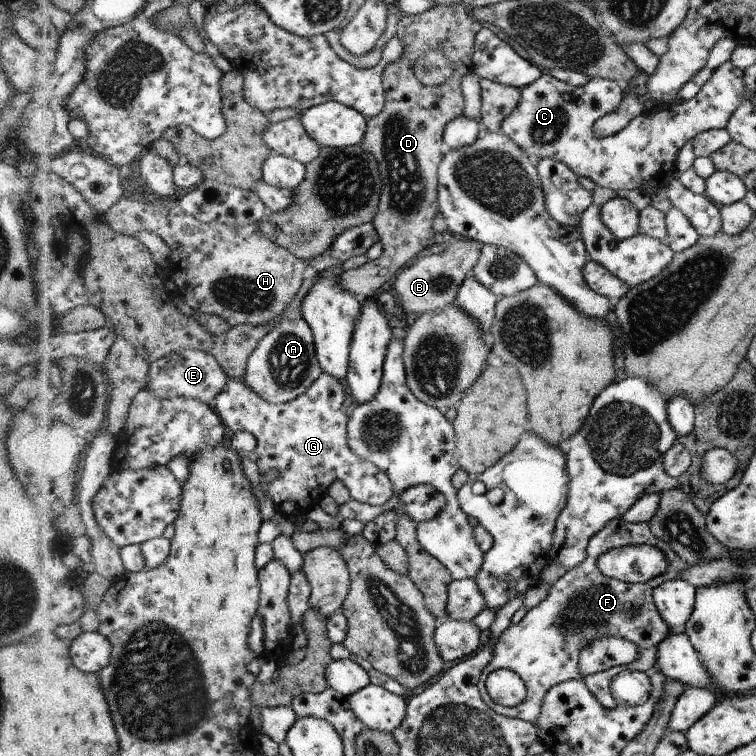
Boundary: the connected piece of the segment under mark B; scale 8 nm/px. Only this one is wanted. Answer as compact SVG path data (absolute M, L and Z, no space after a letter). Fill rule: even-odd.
M463 238L459 242L451 242L441 254L422 254L418 262L404 268L394 280L393 292L403 314L420 314L444 309L452 306L459 293L462 282L471 275L479 261L480 248L470 240Z

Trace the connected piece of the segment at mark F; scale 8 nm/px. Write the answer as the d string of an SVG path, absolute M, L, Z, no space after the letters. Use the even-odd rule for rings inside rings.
M620 516L612 520L590 541L587 559L574 569L568 569L566 574L551 586L548 596L535 608L528 610L519 624L512 624L493 644L491 662L484 668L479 679L479 694L483 702L493 712L504 717L513 717L536 725L548 690L567 680L582 679L601 706L606 709L619 708L612 692L616 676L623 671L645 673L655 667L658 663L658 647L672 632L654 602L653 592L665 581L682 579L684 574L687 574L687 566L687 562L674 552L668 542L659 540L651 532L650 524L631 524ZM631 545L649 545L662 549L669 568L646 583L626 583L606 577L600 572L597 559L603 553ZM604 636L631 641L637 647L637 658L632 663L583 676L579 670L579 659L584 646ZM497 669L512 670L523 679L527 696L519 706L502 707L488 695L485 681Z

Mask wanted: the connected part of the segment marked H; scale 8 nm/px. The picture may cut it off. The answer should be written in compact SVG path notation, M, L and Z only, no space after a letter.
M141 197L132 200L122 198L105 212L103 222L126 236L136 236L138 232L150 230L164 238L173 251L172 262L168 267L169 277L174 280L186 303L200 313L226 318L232 327L247 323L264 325L278 320L289 308L292 300L295 300L303 283L307 267L305 262L288 252L285 247L275 244L259 225L230 225L219 221L204 223L187 214L176 201L154 204L144 202Z

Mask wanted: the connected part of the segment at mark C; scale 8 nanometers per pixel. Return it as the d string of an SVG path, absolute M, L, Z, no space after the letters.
M728 60L714 70L711 78L691 100L675 102L668 110L658 108L654 114L643 112L617 134L596 137L594 125L608 113L616 111L623 102L622 84L611 79L590 79L584 86L575 87L545 73L521 90L518 105L507 118L504 118L500 132L524 150L534 163L540 159L552 158L574 170L577 176L592 179L597 187L605 187L616 192L640 188L646 194L655 194L676 178L676 160L684 144L695 139L700 132L727 128L732 114L747 98L747 86L743 82L743 77L744 71L735 68Z

